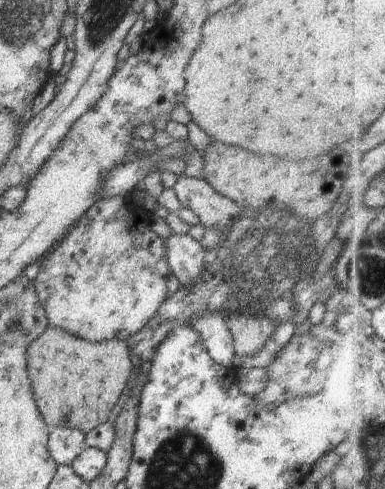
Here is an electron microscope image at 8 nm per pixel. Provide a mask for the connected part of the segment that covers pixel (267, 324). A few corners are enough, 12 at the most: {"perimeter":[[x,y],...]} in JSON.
{"perimeter":[[226,309],[235,355],[266,345],[276,329],[272,317]]}

